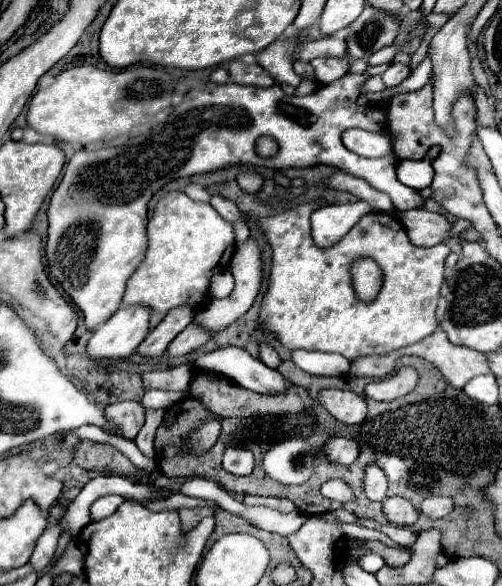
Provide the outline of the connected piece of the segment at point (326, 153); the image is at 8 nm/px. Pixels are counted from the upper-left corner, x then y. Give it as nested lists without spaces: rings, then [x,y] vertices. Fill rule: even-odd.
[[[347,74],[327,86],[321,86],[319,90],[303,98],[287,96],[279,88],[279,84],[273,84],[269,88],[257,88],[257,86],[239,86],[233,82],[227,82],[227,84],[207,82],[189,90],[185,100],[177,108],[173,108],[173,114],[167,118],[165,124],[157,124],[149,132],[141,134],[139,138],[131,138],[119,148],[75,152],[65,166],[59,188],[51,196],[51,204],[47,210],[49,236],[47,236],[45,256],[49,262],[51,274],[59,280],[63,290],[73,298],[75,306],[83,312],[85,326],[89,330],[97,330],[97,326],[107,322],[113,316],[113,312],[121,306],[125,282],[137,270],[139,262],[143,262],[145,258],[147,204],[153,198],[155,190],[161,190],[171,180],[215,172],[233,164],[273,168],[273,170],[324,165],[349,172],[351,176],[365,180],[371,188],[385,192],[399,212],[421,208],[423,198],[417,194],[417,190],[403,186],[395,176],[397,158],[389,156],[393,152],[391,138],[387,134],[369,132],[369,130],[385,130],[387,114],[379,106],[357,106],[355,100],[357,98],[353,96],[353,74]],[[259,136],[273,136],[279,142],[279,154],[275,158],[259,158],[255,154],[255,140]]]

